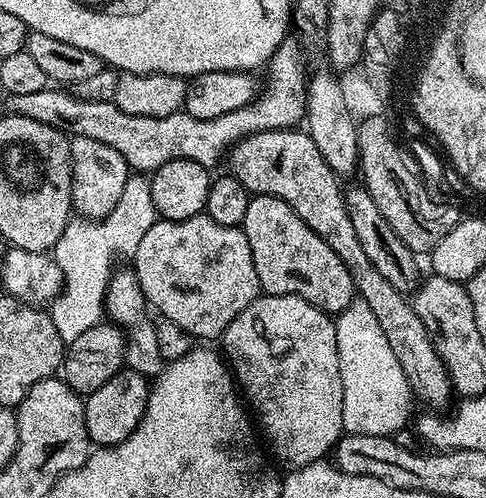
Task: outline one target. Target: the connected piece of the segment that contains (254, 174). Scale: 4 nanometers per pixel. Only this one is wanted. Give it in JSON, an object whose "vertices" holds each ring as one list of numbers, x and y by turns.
{"vertices":[[303,129,289,131,262,131,247,135,228,150,225,156,226,170,237,181,241,181,252,196,268,195,285,201,341,257,345,269,355,282,358,298,373,309,373,317,377,317,377,325,381,325,381,333,389,341,389,349,397,356,398,363,411,386,411,394,431,409,443,409,453,396,451,378,431,343,425,325,421,325,421,317,417,317,414,306,404,292,393,289,381,273,365,257,365,249,361,237,351,219,347,206,344,188,339,188,340,176,333,173,321,153,317,153,317,145,313,145,310,135]]}

